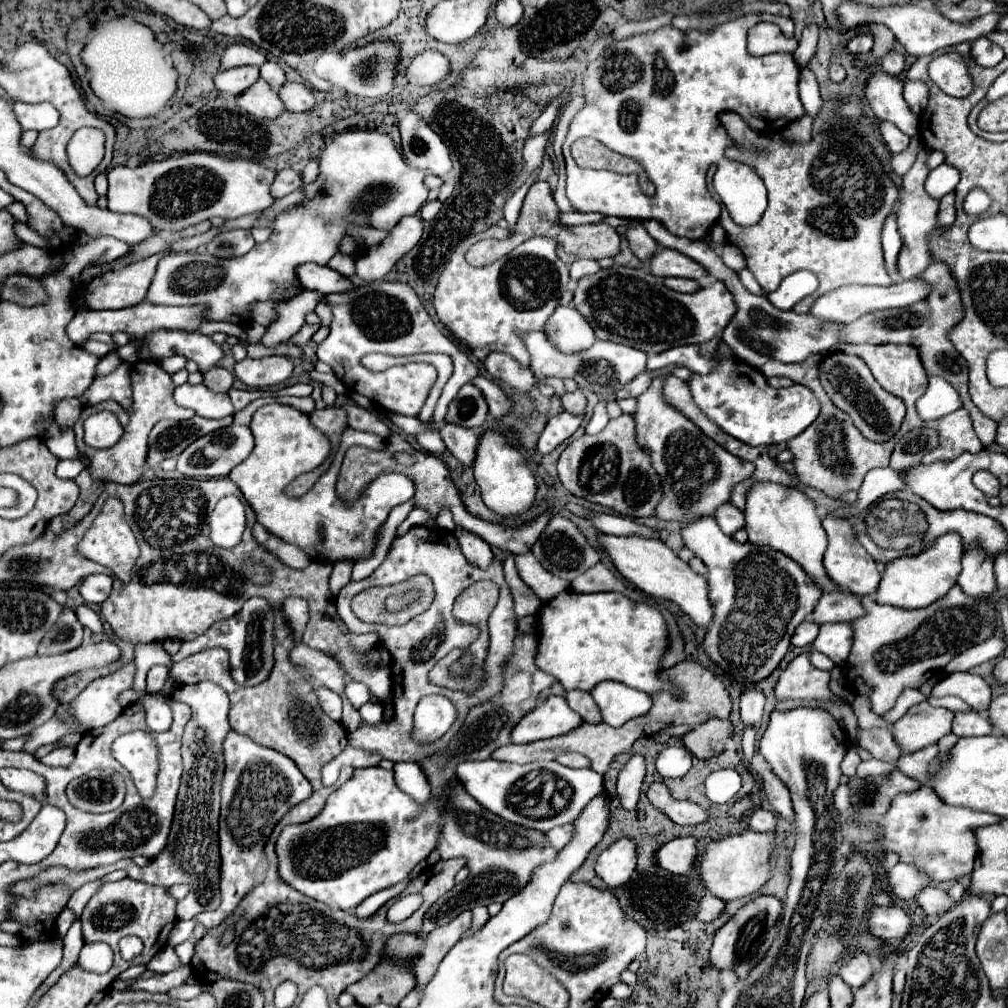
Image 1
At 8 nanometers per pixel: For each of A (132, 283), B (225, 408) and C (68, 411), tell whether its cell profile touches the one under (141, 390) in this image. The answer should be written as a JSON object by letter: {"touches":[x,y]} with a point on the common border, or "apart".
{"A":"apart","B":{"touches":[180,405]},"C":{"touches":[78,418]}}

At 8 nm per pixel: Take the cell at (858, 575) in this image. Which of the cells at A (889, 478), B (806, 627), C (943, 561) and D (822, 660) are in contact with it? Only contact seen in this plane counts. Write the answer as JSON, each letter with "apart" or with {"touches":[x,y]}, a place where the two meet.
{"A":{"touches":[842,515]},"B":"apart","C":{"touches":[878,581]},"D":"apart"}

